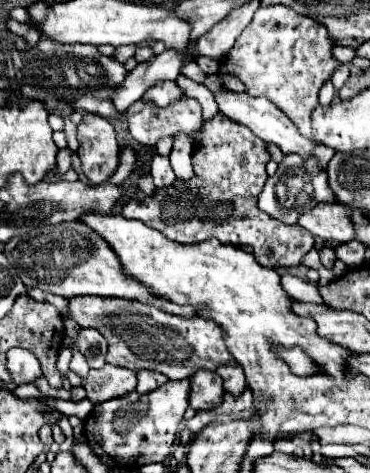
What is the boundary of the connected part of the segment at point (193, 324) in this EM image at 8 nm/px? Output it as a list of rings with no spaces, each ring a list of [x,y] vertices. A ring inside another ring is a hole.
[[[97,295],[73,297],[67,299],[67,311],[63,313],[63,319],[75,321],[79,327],[93,327],[101,331],[109,343],[107,363],[127,367],[131,371],[153,369],[173,381],[179,381],[187,379],[197,369],[217,371],[217,367],[235,361],[227,349],[221,327],[211,323],[211,319],[169,315],[153,305],[133,299]]]

